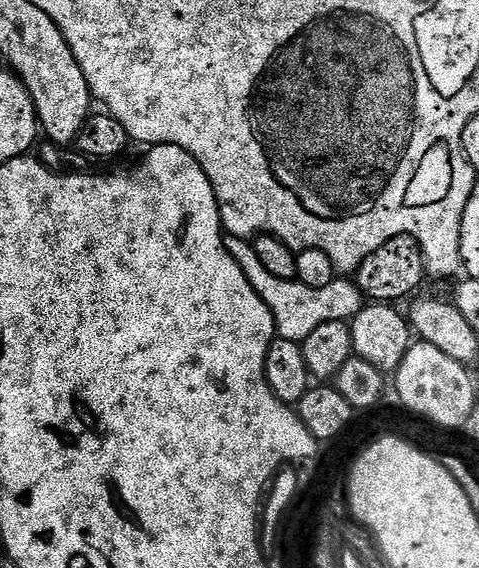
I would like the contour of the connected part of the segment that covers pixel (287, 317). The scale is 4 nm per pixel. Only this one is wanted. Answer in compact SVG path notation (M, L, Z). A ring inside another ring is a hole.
M228 236L224 239L224 247L226 252L230 252L230 256L236 261L238 268L242 268L246 280L250 280L254 292L258 292L258 296L266 304L266 308L270 308L270 312L274 316L277 335L281 338L303 344L306 336L310 336L310 332L314 332L314 328L331 322L348 322L366 305L366 299L360 293L360 287L347 277L333 278L330 284L326 284L326 288L310 288L306 284L297 282L295 278L278 280L278 276L270 276L270 272L266 272L266 268L262 268L256 255L256 247L251 241Z

